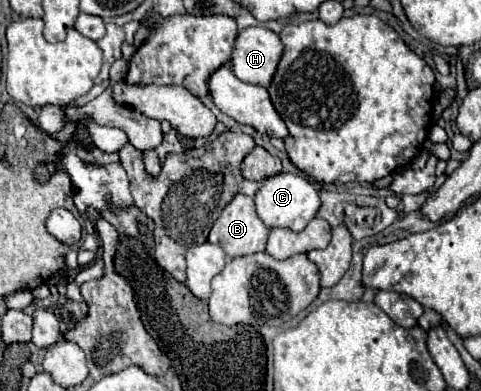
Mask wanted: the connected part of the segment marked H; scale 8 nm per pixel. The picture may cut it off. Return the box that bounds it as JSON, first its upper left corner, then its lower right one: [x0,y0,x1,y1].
[232,27,282,87]

